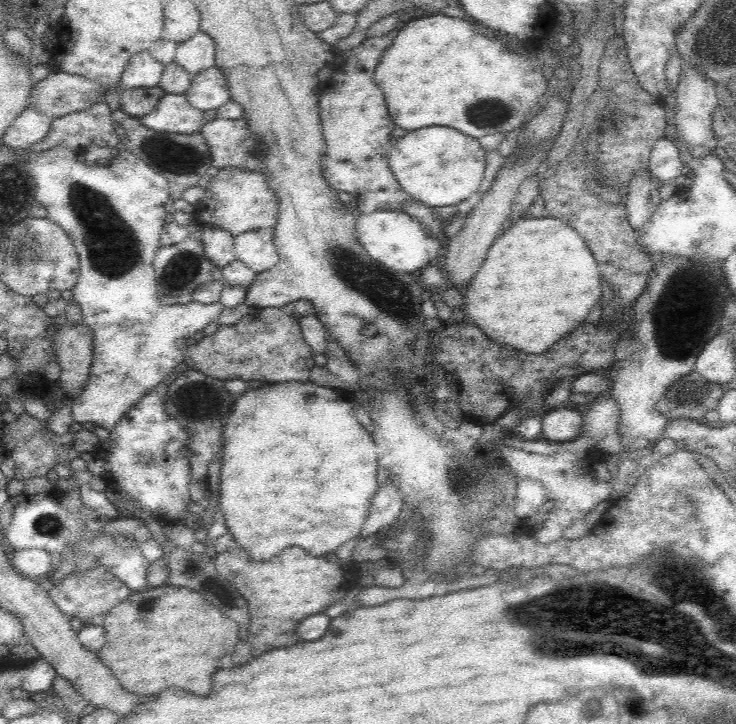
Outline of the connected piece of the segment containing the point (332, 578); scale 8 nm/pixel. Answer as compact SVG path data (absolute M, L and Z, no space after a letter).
M236 545L213 557L216 572L227 579L247 600L250 608L248 644L252 656L298 642L297 626L310 614L322 612L332 604L332 592L346 580L342 564L334 552L314 558L300 548L288 548L266 562L252 562L248 553Z

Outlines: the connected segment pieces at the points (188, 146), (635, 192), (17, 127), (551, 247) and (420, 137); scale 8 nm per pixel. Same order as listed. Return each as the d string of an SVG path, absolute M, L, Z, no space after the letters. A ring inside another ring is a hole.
M127 117L117 124L125 130L126 148L141 158L148 166L152 167L158 174L161 174L169 184L169 198L178 200L183 192L198 186L200 176L206 174L213 166L212 153L209 144L206 142L202 131L194 134L180 134L173 132L156 131L144 126L141 117Z
M642 172L638 174L630 186L626 190L627 200L625 208L627 210L627 219L630 227L637 232L644 229L652 214L656 212L660 206L660 196L658 195L658 188L662 185L661 180L652 177L649 172Z
M26 107L16 120L6 129L3 139L4 144L19 152L42 140L48 134L53 118L38 109Z
M520 216L512 224L514 226L506 234L496 238L480 272L468 284L464 292L466 314L474 318L488 338L510 344L528 354L542 354L586 320L590 310L601 300L604 280L586 242L559 218Z
M426 126L424 130L408 132L406 136L394 140L392 150L388 155L388 162L394 177L408 196L412 196L418 202L424 202L426 206L450 206L461 200L476 198L485 185L483 179L485 158L486 152L478 139L470 138L467 134L450 126Z

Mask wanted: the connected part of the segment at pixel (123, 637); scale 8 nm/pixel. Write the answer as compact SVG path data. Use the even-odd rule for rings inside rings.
M168 584L156 588L146 586L132 591L126 600L115 604L106 613L102 627L108 634L108 644L96 652L100 660L120 680L120 686L124 686L128 692L146 696L158 694L170 686L178 686L200 696L208 694L212 686L210 678L218 668L226 668L224 656L230 656L234 652L240 636L240 626L232 622L232 618L226 618L224 612L220 612L202 594L186 587Z

